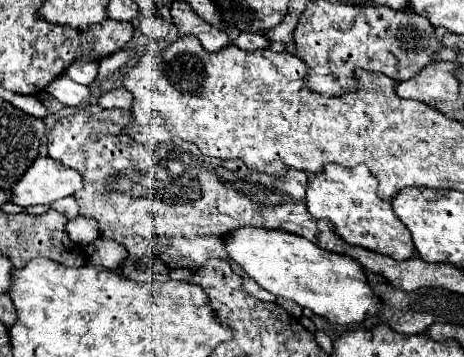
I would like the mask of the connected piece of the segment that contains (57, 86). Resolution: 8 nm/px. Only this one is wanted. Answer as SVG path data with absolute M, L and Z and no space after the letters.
M66 73L58 75L48 87L46 91L56 97L62 105L70 105L70 107L80 107L84 103L88 103L90 97L90 89L86 85L78 85L74 83Z

